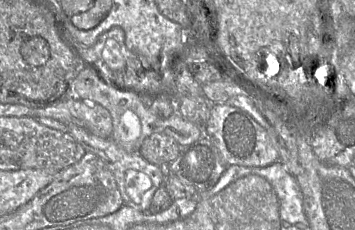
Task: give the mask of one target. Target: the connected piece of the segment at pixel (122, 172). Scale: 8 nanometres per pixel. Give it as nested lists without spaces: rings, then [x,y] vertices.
[[[71,123],[67,124],[68,133],[80,143],[86,152],[100,157],[113,173],[124,204],[139,211],[150,213],[149,206],[156,190],[164,185],[166,168],[148,162],[139,152],[128,152],[119,146],[112,138],[101,138],[90,133],[86,128]]]

